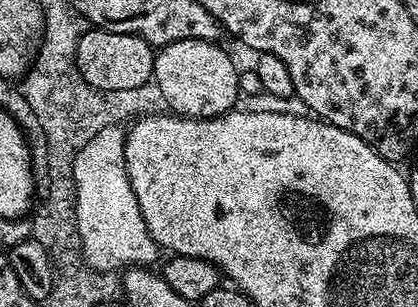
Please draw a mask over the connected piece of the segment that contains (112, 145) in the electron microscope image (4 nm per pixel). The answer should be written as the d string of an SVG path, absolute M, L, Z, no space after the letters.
M118 124L111 125L105 130L101 130L93 139L85 144L82 157L76 166L76 176L79 182L79 226L83 233L83 242L80 250L83 255L86 268L97 273L109 273L118 270L118 265L122 267L147 267L160 260L161 247L149 235L145 227L145 219L139 210L137 195L133 195L129 175L127 174L127 164L125 163L125 143L123 142L125 133Z

